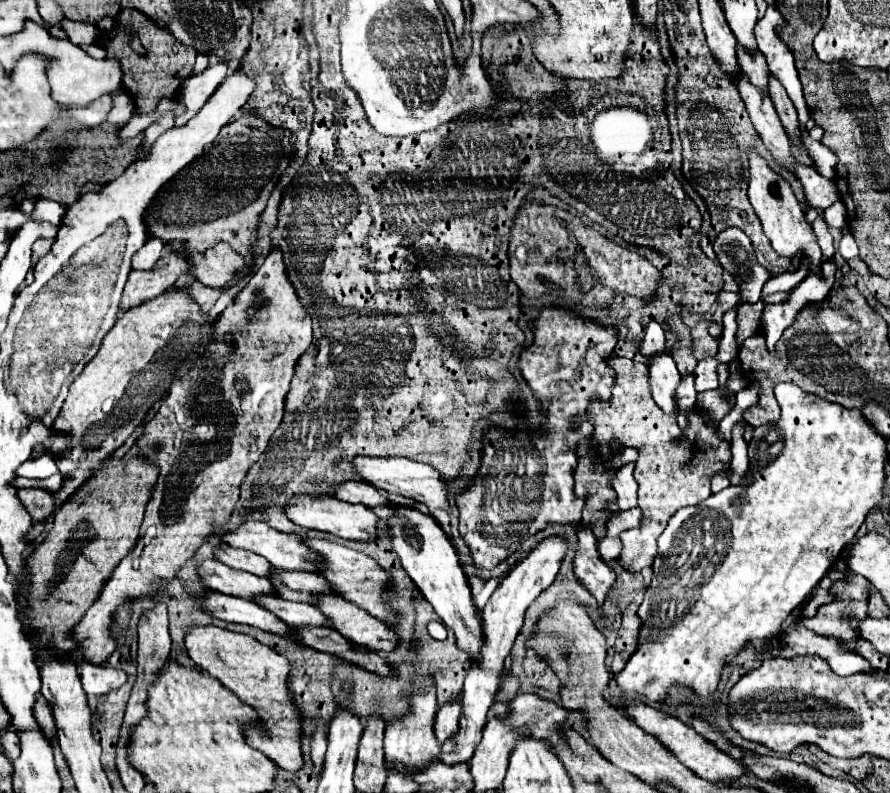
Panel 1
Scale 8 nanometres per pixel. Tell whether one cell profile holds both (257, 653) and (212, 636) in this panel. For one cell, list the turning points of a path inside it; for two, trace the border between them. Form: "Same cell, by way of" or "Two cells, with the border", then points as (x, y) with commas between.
Same cell, by way of (235, 647)

